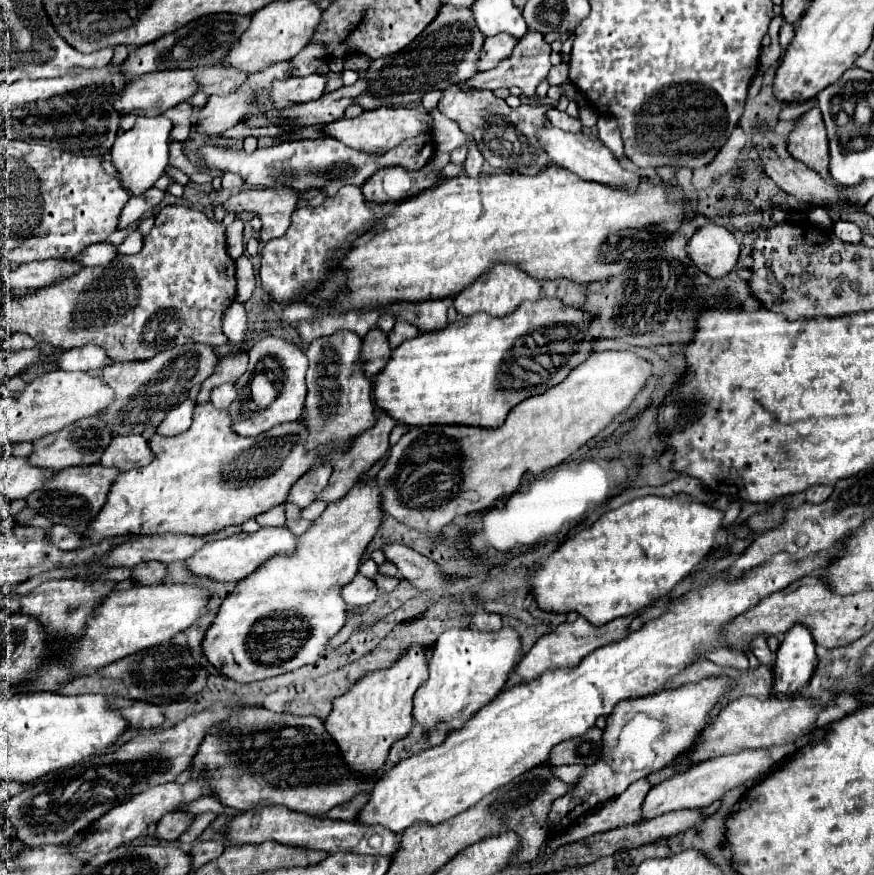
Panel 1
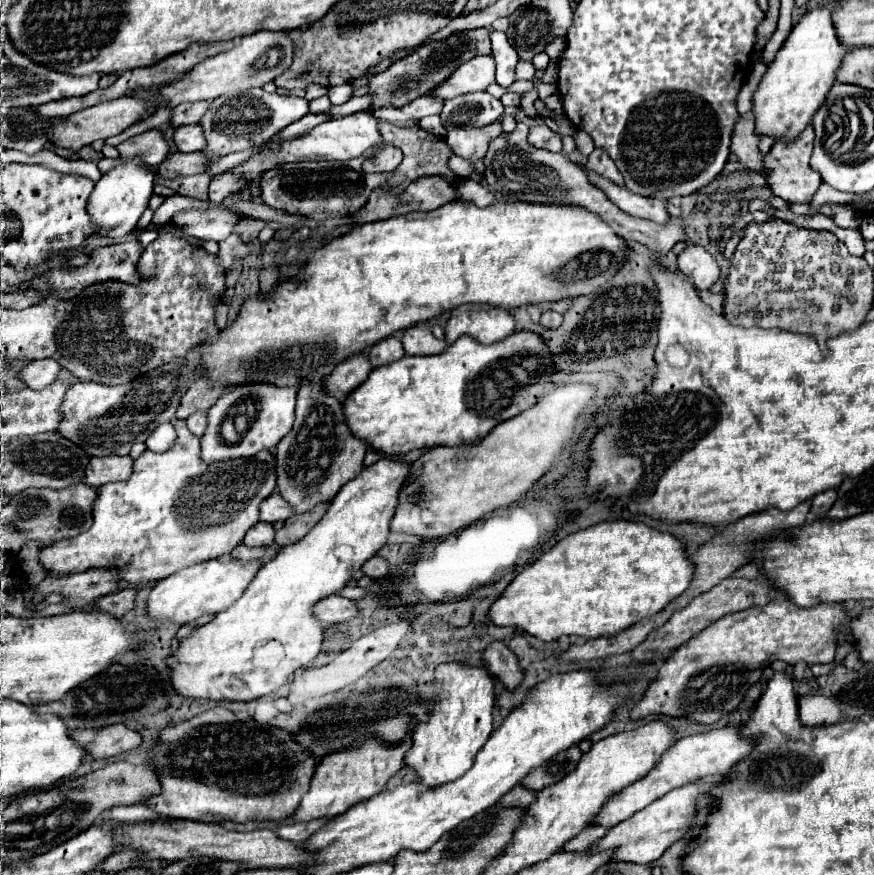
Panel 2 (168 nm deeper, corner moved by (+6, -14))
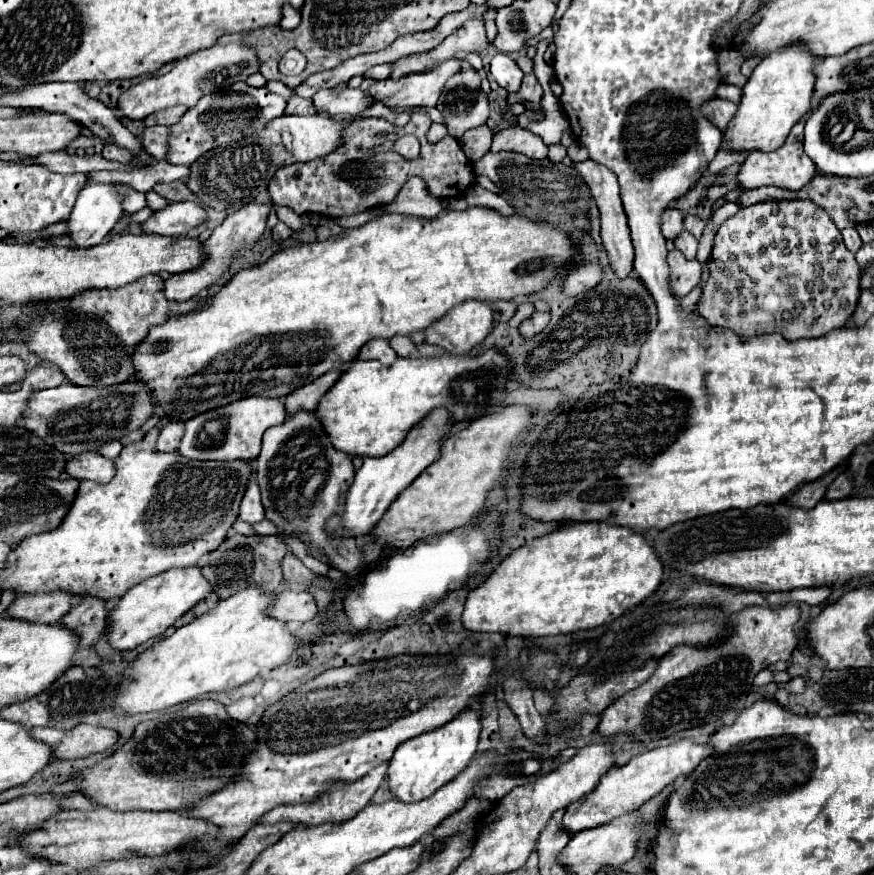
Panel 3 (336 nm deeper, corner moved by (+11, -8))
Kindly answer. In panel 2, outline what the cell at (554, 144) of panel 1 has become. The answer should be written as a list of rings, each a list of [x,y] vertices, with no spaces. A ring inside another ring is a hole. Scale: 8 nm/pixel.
[[[588,172],[588,178],[626,214],[636,216],[636,218],[646,218],[652,220],[656,224],[668,224],[670,222],[670,214],[666,210],[666,202],[664,200],[656,200],[656,198],[644,198],[640,194],[628,192],[626,186],[616,186],[612,182],[604,182],[604,178],[596,176],[596,172]]]

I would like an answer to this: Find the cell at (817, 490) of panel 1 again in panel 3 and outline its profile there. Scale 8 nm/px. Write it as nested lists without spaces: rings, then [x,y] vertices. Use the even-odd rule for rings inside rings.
[[[839,474],[839,478],[835,478],[835,482],[831,482],[831,486],[827,488],[825,500],[843,500],[851,494],[851,476]]]

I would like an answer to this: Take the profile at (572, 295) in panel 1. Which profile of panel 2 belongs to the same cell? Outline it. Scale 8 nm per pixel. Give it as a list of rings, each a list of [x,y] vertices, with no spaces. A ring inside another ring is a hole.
[[[546,310],[540,318],[540,326],[544,326],[544,328],[558,328],[560,324],[562,324],[562,314],[552,312],[552,310]]]

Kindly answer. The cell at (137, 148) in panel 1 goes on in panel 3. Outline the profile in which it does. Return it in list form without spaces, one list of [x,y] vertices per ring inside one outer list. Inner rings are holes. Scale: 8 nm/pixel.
[[[105,182],[105,184],[87,184],[81,194],[77,196],[77,202],[73,206],[73,212],[69,216],[69,234],[77,248],[91,248],[101,244],[107,234],[113,230],[113,226],[119,222],[119,218],[125,214],[123,210],[123,198],[127,194],[127,184],[119,182]]]

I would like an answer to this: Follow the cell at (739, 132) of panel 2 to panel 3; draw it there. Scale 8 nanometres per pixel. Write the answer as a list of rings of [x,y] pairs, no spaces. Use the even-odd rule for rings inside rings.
[[[713,98],[703,106],[703,114],[725,134],[729,122],[733,120],[733,116],[737,114],[737,104],[729,102],[729,100],[721,100],[721,98]]]

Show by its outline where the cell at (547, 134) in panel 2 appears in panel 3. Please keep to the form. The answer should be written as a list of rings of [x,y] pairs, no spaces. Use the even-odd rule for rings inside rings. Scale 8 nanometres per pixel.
[[[509,126],[493,136],[489,152],[499,152],[499,150],[515,150],[529,158],[547,158],[547,144],[529,128],[521,126]]]

